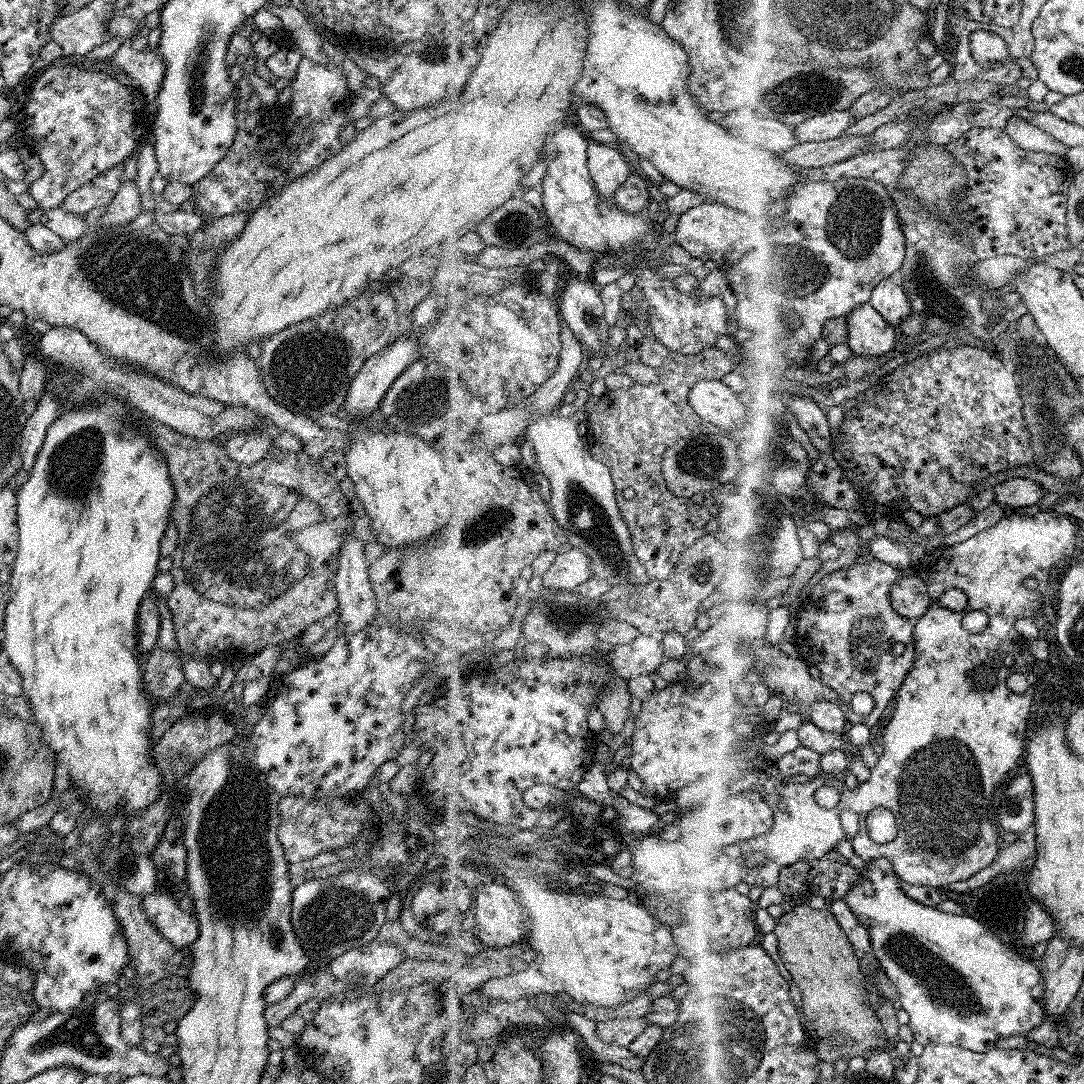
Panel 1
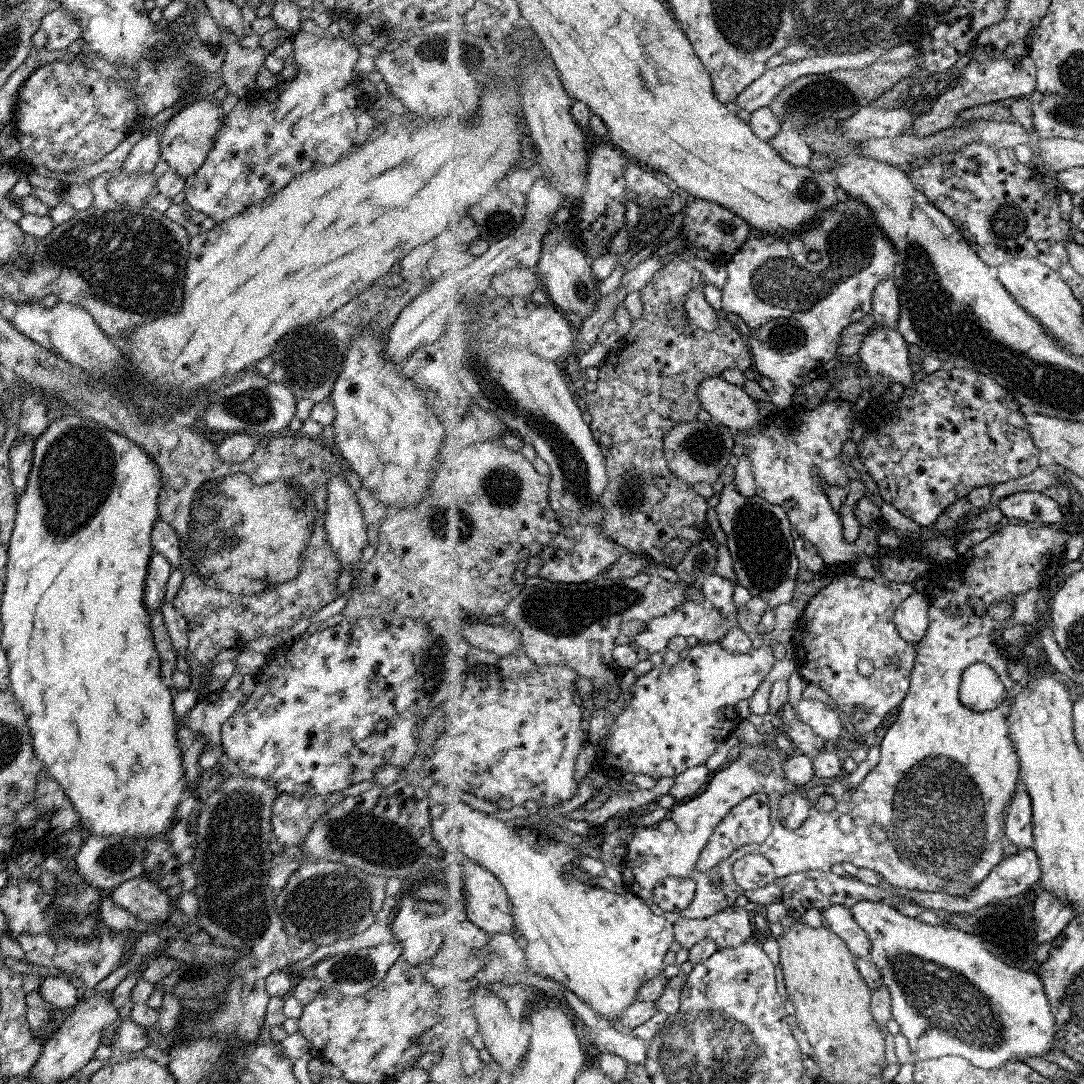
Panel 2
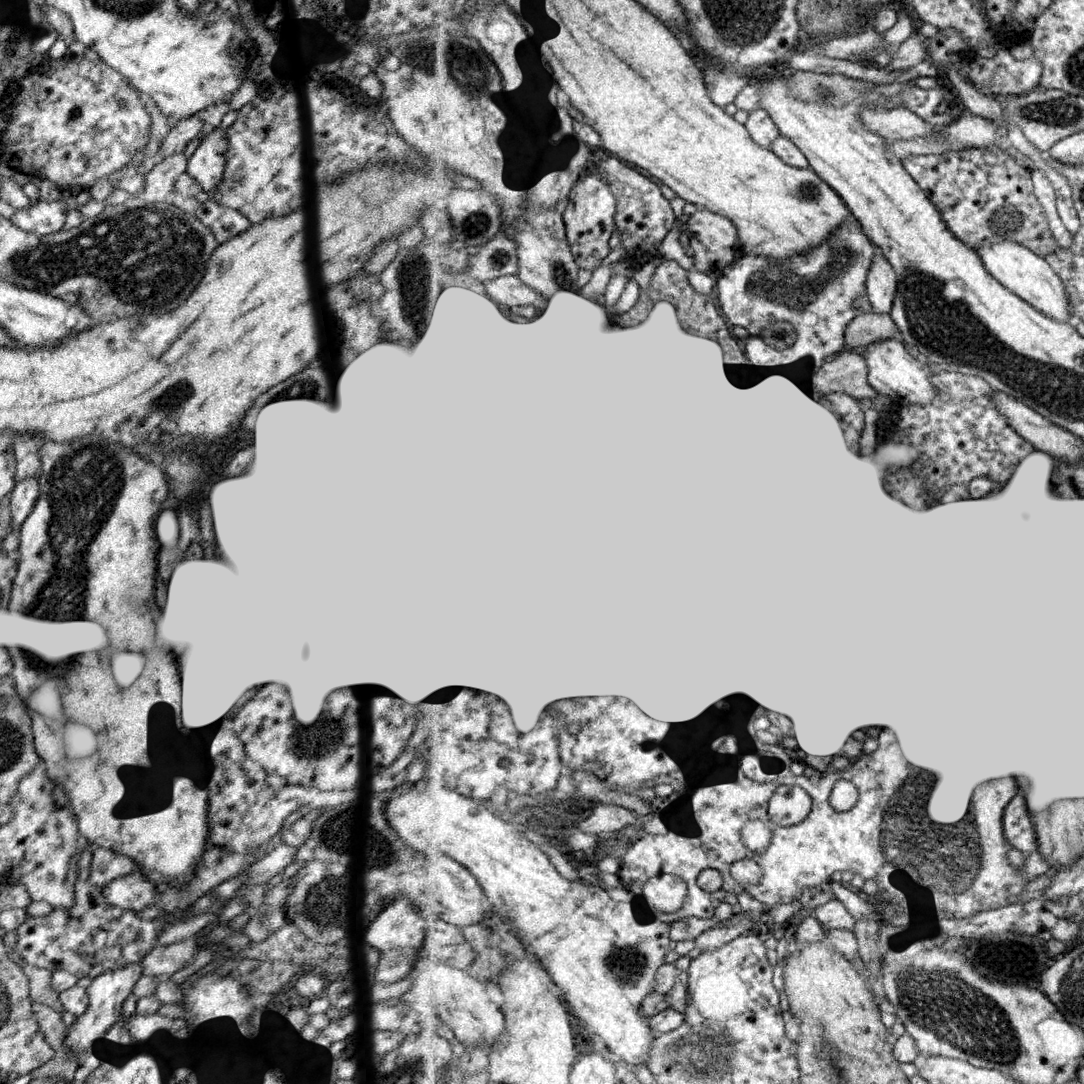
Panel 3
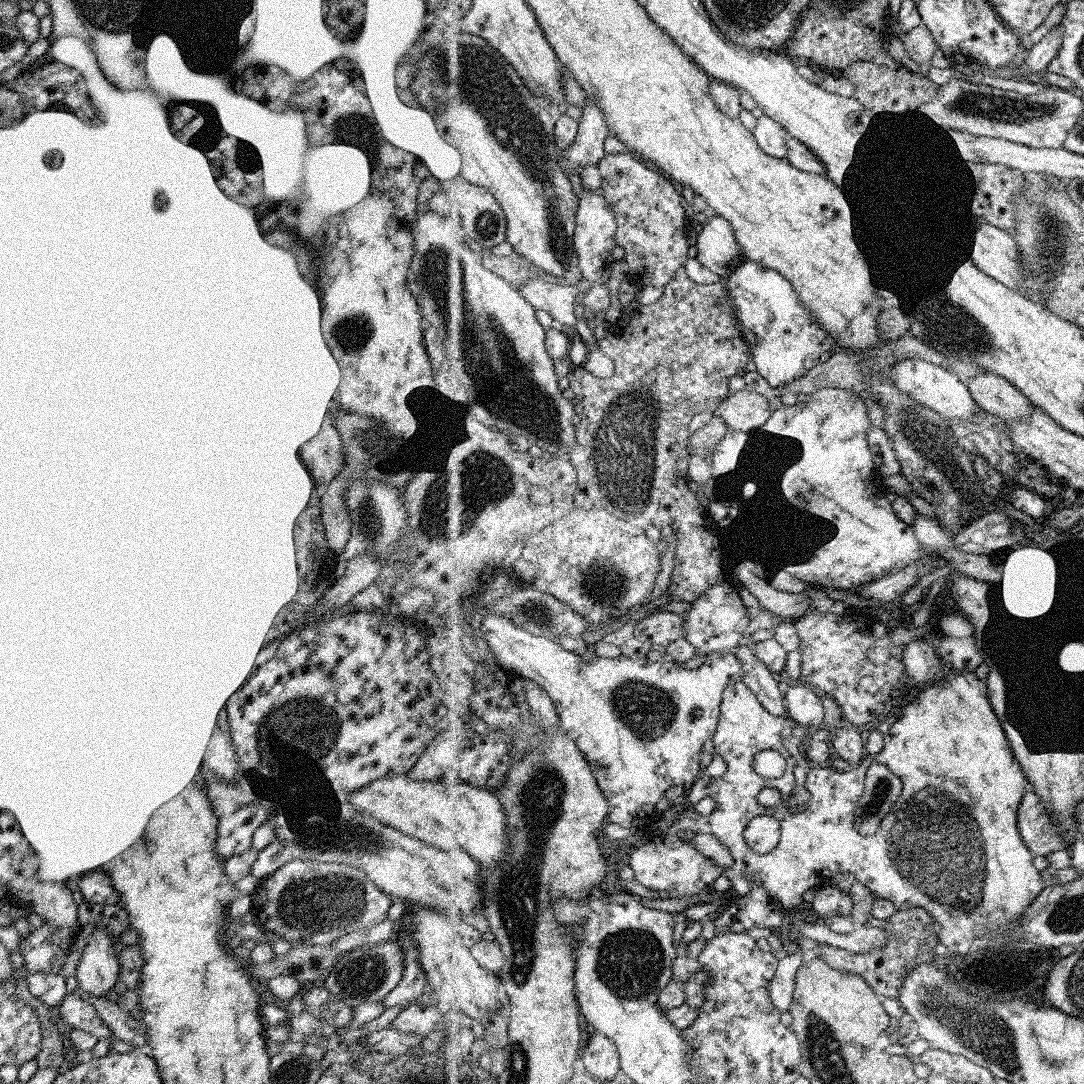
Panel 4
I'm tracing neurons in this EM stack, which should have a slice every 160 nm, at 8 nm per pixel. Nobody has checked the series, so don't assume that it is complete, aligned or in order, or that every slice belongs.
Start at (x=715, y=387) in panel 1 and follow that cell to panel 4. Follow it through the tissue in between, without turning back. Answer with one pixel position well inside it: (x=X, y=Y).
(x=744, y=411)

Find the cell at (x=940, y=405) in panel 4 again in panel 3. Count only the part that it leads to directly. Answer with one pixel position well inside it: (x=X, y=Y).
(x=892, y=371)

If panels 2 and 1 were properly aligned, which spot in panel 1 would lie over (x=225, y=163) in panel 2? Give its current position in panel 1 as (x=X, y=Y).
(x=224, y=173)

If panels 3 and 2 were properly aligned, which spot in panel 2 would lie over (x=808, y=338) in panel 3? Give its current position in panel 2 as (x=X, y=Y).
(x=812, y=338)

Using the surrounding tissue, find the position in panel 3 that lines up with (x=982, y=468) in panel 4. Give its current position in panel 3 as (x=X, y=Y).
(x=979, y=468)

